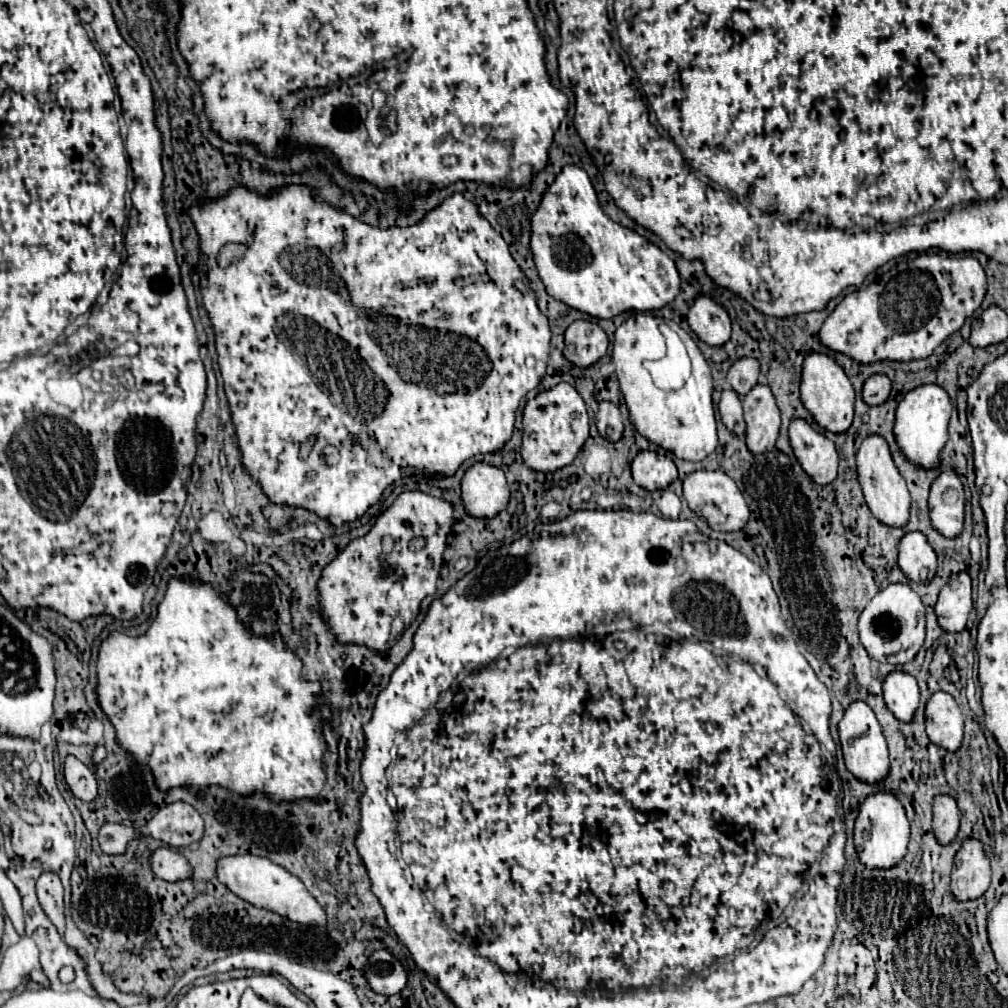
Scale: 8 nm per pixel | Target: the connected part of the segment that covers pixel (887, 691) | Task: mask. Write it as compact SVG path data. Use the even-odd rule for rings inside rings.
M894 670L884 678L884 700L888 710L902 722L910 722L918 702L920 702L920 688L912 674Z

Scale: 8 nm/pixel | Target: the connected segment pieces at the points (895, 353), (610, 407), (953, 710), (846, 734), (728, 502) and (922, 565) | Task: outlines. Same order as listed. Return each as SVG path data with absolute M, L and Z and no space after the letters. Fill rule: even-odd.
M920 254L918 258L910 260L904 270L900 268L888 270L888 280L886 276L882 276L880 280L868 284L866 288L858 288L852 294L848 294L824 322L820 330L820 340L824 346L864 364L878 360L908 362L916 358L928 358L942 340L946 340L952 332L960 330L964 320L980 308L984 296L986 296L986 272L974 256L954 258L940 254Z
M600 402L598 412L596 412L596 426L598 426L598 432L606 440L610 442L620 440L624 426L622 426L622 416L620 416L618 406L612 402Z
M934 692L926 704L926 734L948 752L956 752L962 742L964 718L948 692Z
M862 700L852 702L840 724L838 724L838 734L840 734L840 744L844 752L844 762L846 768L862 782L880 782L882 778L888 776L890 772L890 760L888 760L888 748L886 748L886 738L882 734L882 728L870 710L870 706Z
M696 470L696 472L688 474L684 478L684 498L688 502L688 508L694 510L698 516L700 516L700 510L702 510L704 504L714 504L726 516L726 522L718 526L718 530L722 530L722 532L738 532L738 530L742 530L744 524L748 522L748 516L750 516L746 500L742 496L742 492L738 490L736 482L728 474L724 474L722 470L716 470L716 472Z
M906 532L900 540L898 566L912 582L930 582L936 574L936 552L922 532Z

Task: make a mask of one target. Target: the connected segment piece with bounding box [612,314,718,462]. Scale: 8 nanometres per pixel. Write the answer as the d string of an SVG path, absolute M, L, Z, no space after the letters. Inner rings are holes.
M632 314L614 334L612 346L612 364L616 368L616 376L620 382L620 390L624 394L626 406L630 410L630 420L634 428L648 438L650 442L662 446L664 450L672 452L676 458L700 462L708 454L712 454L718 446L716 434L716 418L714 418L714 404L712 404L712 374L706 358L702 356L700 348L692 340L688 332L684 332L676 322L668 320L668 326L682 338L686 344L688 356L692 360L692 376L680 390L660 390L654 386L648 372L644 372L644 360L658 360L666 356L666 340L658 330L664 324L664 318L656 318L652 314Z

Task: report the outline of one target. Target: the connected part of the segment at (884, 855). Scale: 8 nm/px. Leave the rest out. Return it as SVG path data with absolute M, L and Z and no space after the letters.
M880 790L876 794L870 794L862 802L854 828L854 846L862 864L866 864L868 868L892 868L904 858L908 838L910 838L910 824L906 818L906 810L902 802L898 802L894 792Z

